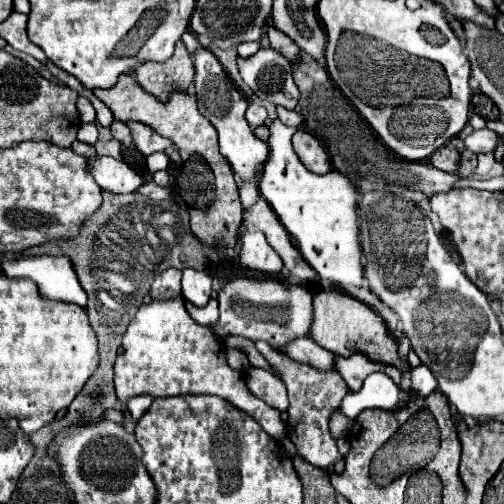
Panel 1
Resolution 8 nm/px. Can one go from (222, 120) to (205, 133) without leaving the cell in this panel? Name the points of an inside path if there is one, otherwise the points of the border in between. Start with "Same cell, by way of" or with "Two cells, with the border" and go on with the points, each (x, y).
Two cells, with the border (192, 93), (197, 99), (199, 112), (213, 124), (218, 132), (221, 154), (231, 165), (234, 177), (238, 181)

